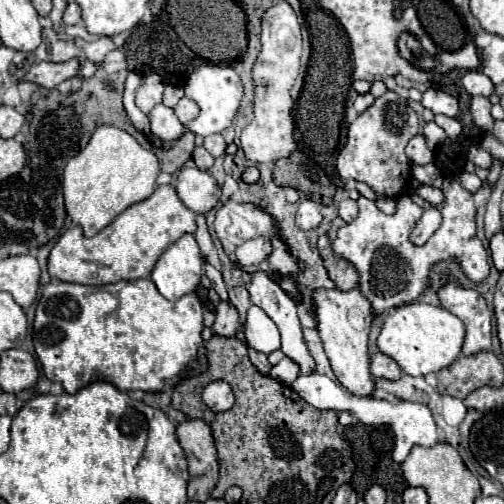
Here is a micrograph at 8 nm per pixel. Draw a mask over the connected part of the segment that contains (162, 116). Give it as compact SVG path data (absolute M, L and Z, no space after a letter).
M157 105L151 111L149 119L151 119L151 133L155 133L163 141L177 141L185 133L185 127L177 119L175 111L165 107L165 105Z

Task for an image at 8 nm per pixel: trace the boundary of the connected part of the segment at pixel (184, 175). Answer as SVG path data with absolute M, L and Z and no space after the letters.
M183 167L177 177L177 195L193 213L211 211L221 195L221 189L211 173L197 167Z

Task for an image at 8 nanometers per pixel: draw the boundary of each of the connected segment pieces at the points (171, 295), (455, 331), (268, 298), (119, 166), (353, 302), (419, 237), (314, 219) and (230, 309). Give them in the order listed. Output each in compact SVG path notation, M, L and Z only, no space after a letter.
M183 235L159 257L151 277L159 293L165 299L175 301L199 287L201 267L203 259L195 237Z
M409 303L389 311L389 315L383 321L377 345L385 355L393 357L407 375L417 377L437 373L439 369L455 363L461 355L463 337L465 327L461 319L449 313L447 309L427 303Z
M265 271L253 273L253 281L251 281L251 287L249 287L249 293L251 293L251 303L259 305L259 307L269 315L269 319L273 319L273 323L279 327L279 331L281 331L281 351L283 351L289 359L293 359L295 363L299 363L303 375L313 373L315 363L313 363L313 357L309 355L309 349L307 349L307 345L305 345L305 341L303 341L303 331L301 331L301 323L299 323L299 317L297 317L295 301L289 297L289 293L283 291L281 285L279 285L279 281L275 281L275 279L273 279L269 273L265 273Z
M101 125L91 135L87 147L65 165L63 195L67 215L75 225L83 227L85 237L93 237L127 207L153 195L159 173L159 161L153 151L141 147L137 139L123 129Z
M357 287L351 291L313 289L313 309L317 321L315 329L323 341L325 353L341 385L357 397L371 395L371 391L375 389L369 373L369 353L367 353L367 337L373 321L371 303L363 297L363 293Z
M431 207L423 213L423 217L419 219L417 227L411 233L411 241L415 241L417 245L423 245L441 225L441 211L437 207Z
M305 199L299 203L297 215L295 215L295 225L301 231L309 231L313 227L317 227L321 223L321 213L319 213L319 205L313 199Z
M219 301L217 311L215 311L215 323L213 323L213 331L217 335L223 337L233 337L237 335L237 331L241 329L239 323L239 311L235 309L235 305L231 305L229 301Z

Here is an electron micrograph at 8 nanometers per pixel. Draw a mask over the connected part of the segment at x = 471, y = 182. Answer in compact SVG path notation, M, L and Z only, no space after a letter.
M463 171L463 173L459 175L459 179L457 179L457 181L461 183L461 187L463 187L463 189L467 189L467 191L471 191L471 193L479 191L479 189L481 189L481 185L483 185L483 181L481 181L475 173L467 173L467 171Z

